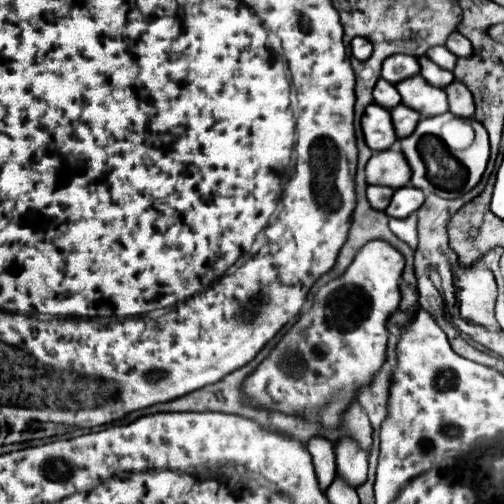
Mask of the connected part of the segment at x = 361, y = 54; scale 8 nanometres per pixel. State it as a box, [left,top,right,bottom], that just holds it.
[352,38,372,60]

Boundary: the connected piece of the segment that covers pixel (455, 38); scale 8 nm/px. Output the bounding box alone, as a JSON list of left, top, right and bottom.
[446,32,474,58]

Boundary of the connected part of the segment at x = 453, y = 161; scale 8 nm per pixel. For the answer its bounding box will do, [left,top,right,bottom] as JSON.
[400,112,490,198]

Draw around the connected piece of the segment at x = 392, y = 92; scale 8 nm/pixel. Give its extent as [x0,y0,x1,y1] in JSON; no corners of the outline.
[374,78,400,110]

